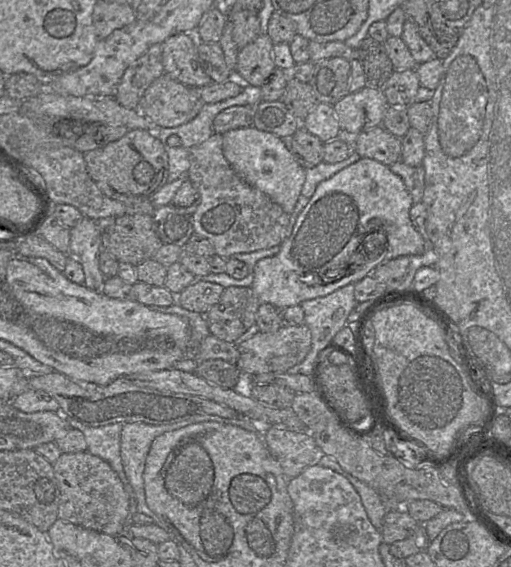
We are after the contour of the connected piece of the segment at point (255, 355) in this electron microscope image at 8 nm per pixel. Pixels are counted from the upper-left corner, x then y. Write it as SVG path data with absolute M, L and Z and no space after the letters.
M305 325L281 326L274 333L257 332L237 347L239 359L237 367L247 376L266 373L285 373L301 363L311 349L311 333Z

